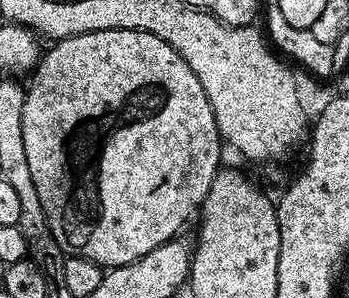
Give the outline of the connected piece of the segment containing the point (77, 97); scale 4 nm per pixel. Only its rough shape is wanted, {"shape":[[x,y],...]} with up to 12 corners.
{"shape":[[138,28],[57,41],[24,150],[63,253],[136,262],[220,171],[200,78]]}

